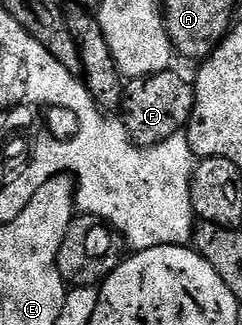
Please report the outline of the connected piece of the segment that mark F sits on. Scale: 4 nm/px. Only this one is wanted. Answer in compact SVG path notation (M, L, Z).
M176 69L154 73L150 77L127 80L122 104L124 127L136 146L157 147L172 135L179 135L187 128L195 100L195 86L189 80L187 83Z

